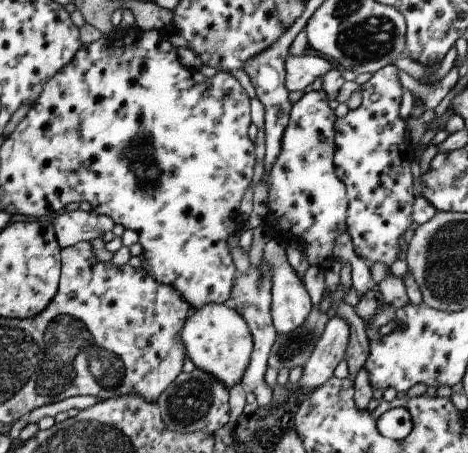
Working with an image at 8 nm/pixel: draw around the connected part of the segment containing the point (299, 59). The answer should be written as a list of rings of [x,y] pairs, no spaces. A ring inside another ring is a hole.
[[[318,55],[294,56],[286,57],[286,75],[284,85],[286,89],[292,92],[306,91],[318,77],[324,77],[333,65],[329,60]]]

